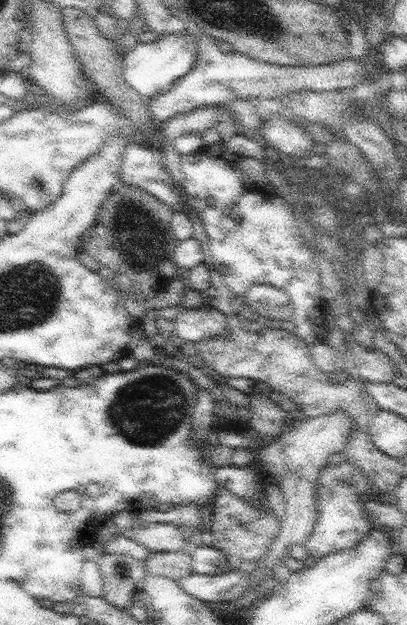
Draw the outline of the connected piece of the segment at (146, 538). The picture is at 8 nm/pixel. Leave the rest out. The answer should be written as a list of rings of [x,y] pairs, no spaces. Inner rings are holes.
[[[157,523],[147,528],[133,528],[124,530],[124,535],[135,542],[143,544],[153,553],[177,552],[189,547],[179,525]]]

